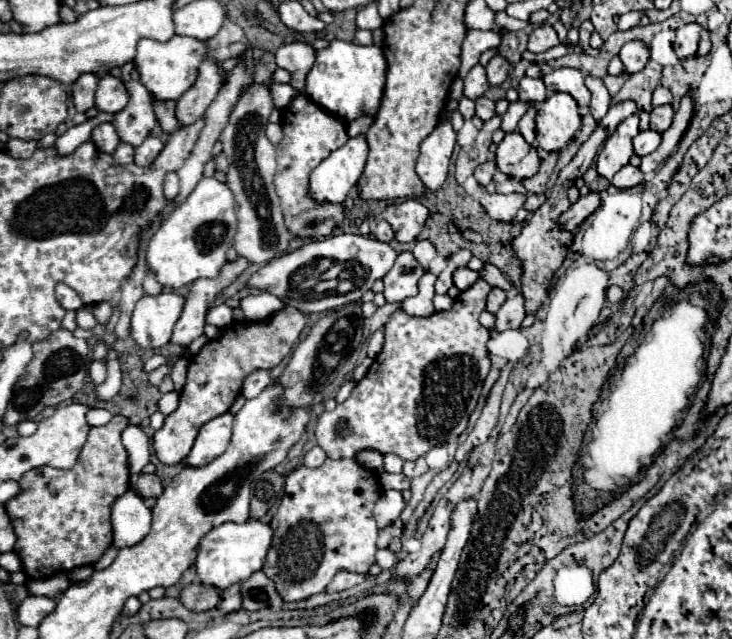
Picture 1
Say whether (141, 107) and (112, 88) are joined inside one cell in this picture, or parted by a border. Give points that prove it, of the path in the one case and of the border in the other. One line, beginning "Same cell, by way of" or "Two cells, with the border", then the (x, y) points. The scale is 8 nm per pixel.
Two cells, with the border (114, 114), (119, 113), (129, 102), (129, 95), (127, 95), (124, 81), (121, 78)

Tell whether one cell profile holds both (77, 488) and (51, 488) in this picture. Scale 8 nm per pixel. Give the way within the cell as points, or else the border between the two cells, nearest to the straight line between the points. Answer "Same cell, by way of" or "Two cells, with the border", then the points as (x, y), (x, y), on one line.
Same cell, by way of (54, 483)

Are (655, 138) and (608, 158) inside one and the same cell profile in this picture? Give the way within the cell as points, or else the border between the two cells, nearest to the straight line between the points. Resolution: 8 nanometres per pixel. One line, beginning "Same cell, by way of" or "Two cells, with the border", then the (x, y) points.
Two cells, with the border (634, 154), (632, 140), (639, 134), (640, 130)

